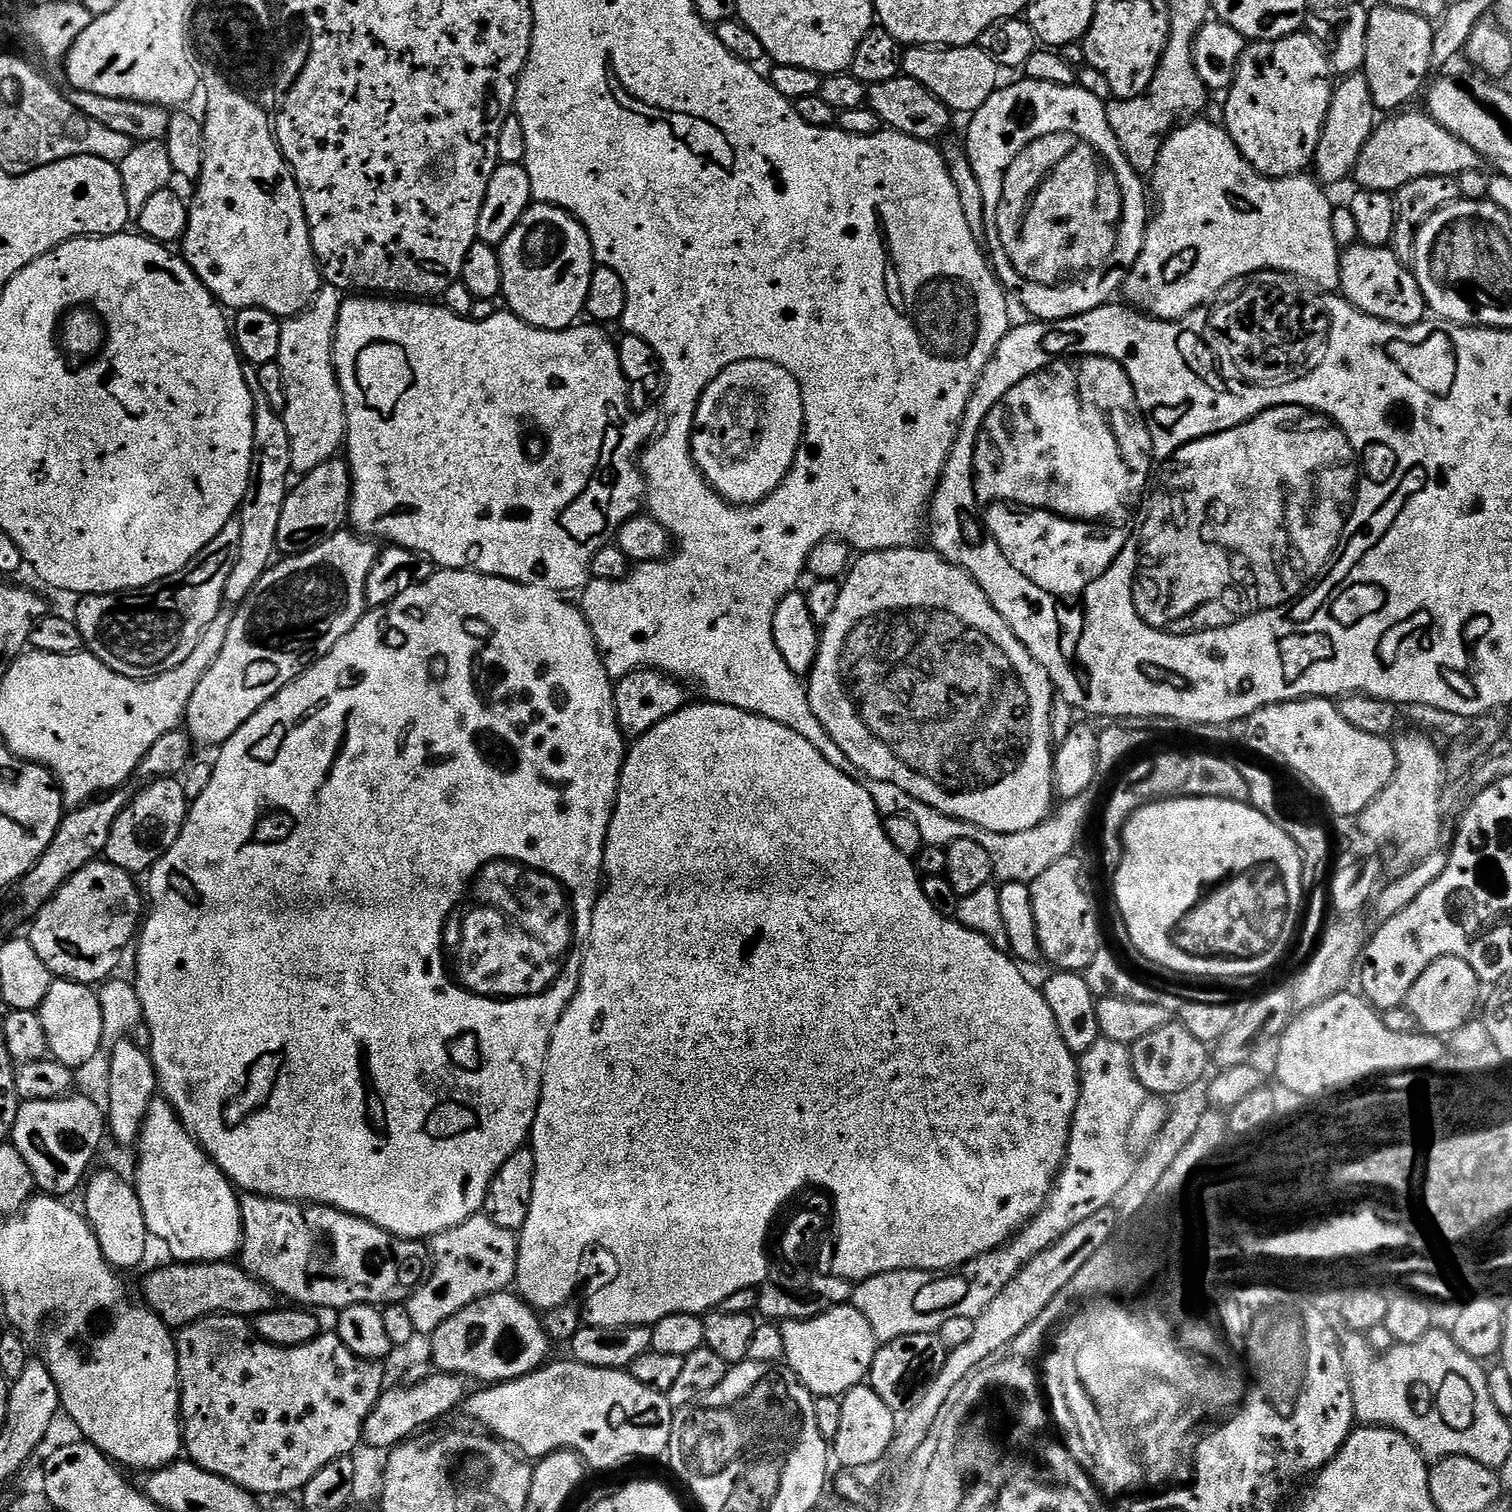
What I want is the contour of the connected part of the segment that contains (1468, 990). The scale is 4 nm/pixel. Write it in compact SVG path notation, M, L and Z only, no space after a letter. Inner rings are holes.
M1443 956L1422 973L1418 982L1414 982L1406 1007L1417 1018L1419 1031L1429 1036L1448 1038L1473 1019L1472 1011L1476 1008L1480 988L1482 981L1476 977L1470 965L1462 962L1462 958Z

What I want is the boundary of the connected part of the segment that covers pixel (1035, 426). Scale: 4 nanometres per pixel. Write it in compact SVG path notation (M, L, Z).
M1068 346L1062 350L1058 360L1053 360L1041 372L1035 372L1026 377L990 414L984 419L980 427L978 442L974 450L974 470L976 482L976 502L982 509L984 527L996 537L1001 550L1008 555L1009 562L1027 580L1034 582L1042 590L1057 598L1068 596L1071 592L1083 593L1085 588L1099 584L1110 566L1114 566L1121 557L1125 557L1130 550L1134 550L1138 541L1138 506L1140 506L1140 488L1144 484L1147 462L1154 456L1154 444L1148 442L1148 432L1152 430L1152 422L1146 411L1146 401L1130 379L1127 367L1115 356L1095 354L1078 350L1078 346Z

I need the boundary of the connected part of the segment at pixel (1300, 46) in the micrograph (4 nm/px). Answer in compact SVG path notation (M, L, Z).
M1297 34L1294 36L1287 36L1281 40L1262 40L1259 42L1252 42L1244 49L1244 57L1240 59L1240 65L1236 71L1236 77L1232 83L1232 87L1226 93L1228 101L1224 104L1224 120L1222 119L1223 127L1227 128L1228 133L1232 136L1232 141L1238 146L1238 150L1244 157L1253 164L1258 172L1263 176L1295 176L1303 173L1304 168L1313 163L1316 159L1316 147L1320 141L1320 135L1324 129L1326 122L1326 114L1332 105L1332 89L1334 87L1334 73L1330 65L1328 65L1328 57L1324 54L1324 49L1312 39L1308 34Z

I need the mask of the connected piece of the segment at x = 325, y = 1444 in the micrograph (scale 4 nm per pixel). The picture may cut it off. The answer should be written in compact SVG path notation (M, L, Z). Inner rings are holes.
M217 1314L203 1316L201 1320L184 1325L175 1333L174 1339L176 1357L178 1358L178 1374L180 1375L183 1451L186 1453L187 1459L208 1472L216 1472L222 1478L242 1486L248 1492L259 1494L261 1497L265 1496L264 1498L299 1493L304 1484L310 1482L310 1478L314 1478L314 1474L318 1474L318 1470L322 1470L322 1466L334 1462L340 1456L352 1456L355 1453L355 1448L361 1447L366 1418L370 1414L370 1410L374 1410L374 1402L378 1402L381 1392L386 1387L386 1381L384 1381L385 1365L380 1362L360 1359L335 1334L329 1334L329 1336L321 1334L315 1340L297 1348L279 1348L273 1344L267 1344L255 1335L253 1325L245 1317Z

